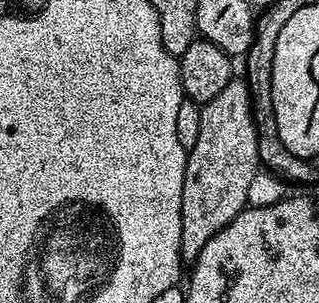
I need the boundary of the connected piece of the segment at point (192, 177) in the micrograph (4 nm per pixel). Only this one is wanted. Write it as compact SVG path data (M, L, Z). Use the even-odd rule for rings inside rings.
M231 80L224 84L220 96L212 96L210 102L202 106L202 127L196 144L188 148L186 155L186 175L184 176L184 200L182 201L182 236L180 248L182 257L193 260L200 256L200 250L220 228L227 226L238 213L245 210L251 201L250 189L254 186L254 177L260 171L258 161L258 133L254 123L252 95L245 81Z

